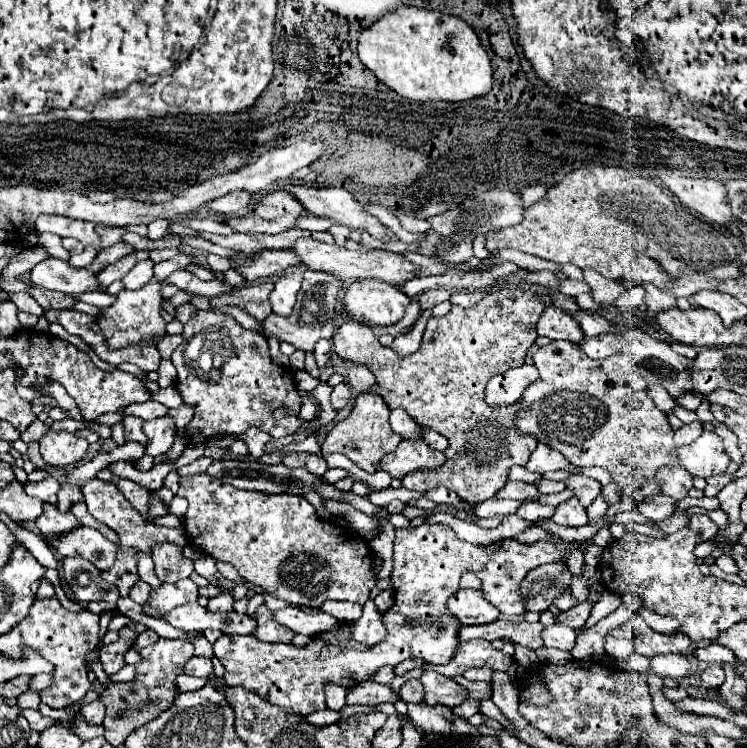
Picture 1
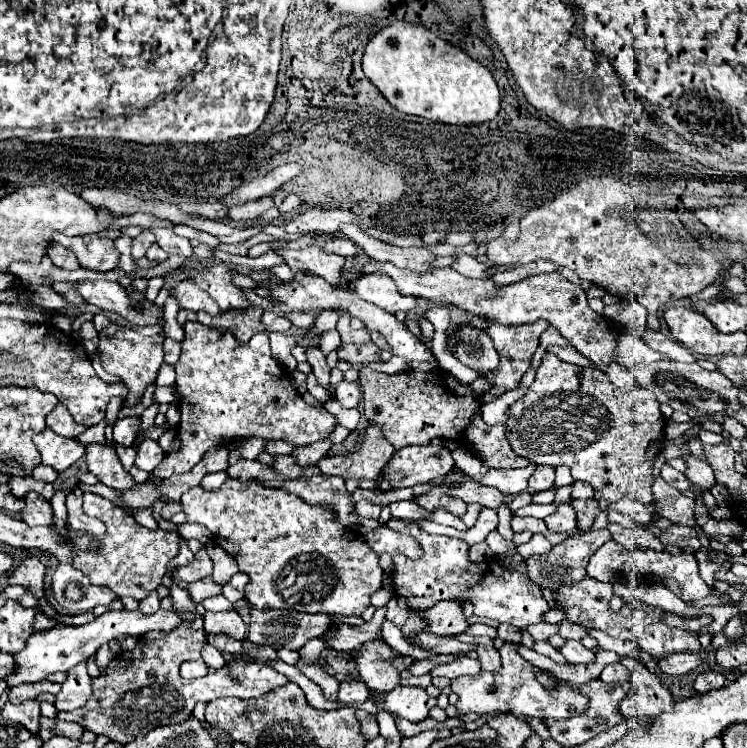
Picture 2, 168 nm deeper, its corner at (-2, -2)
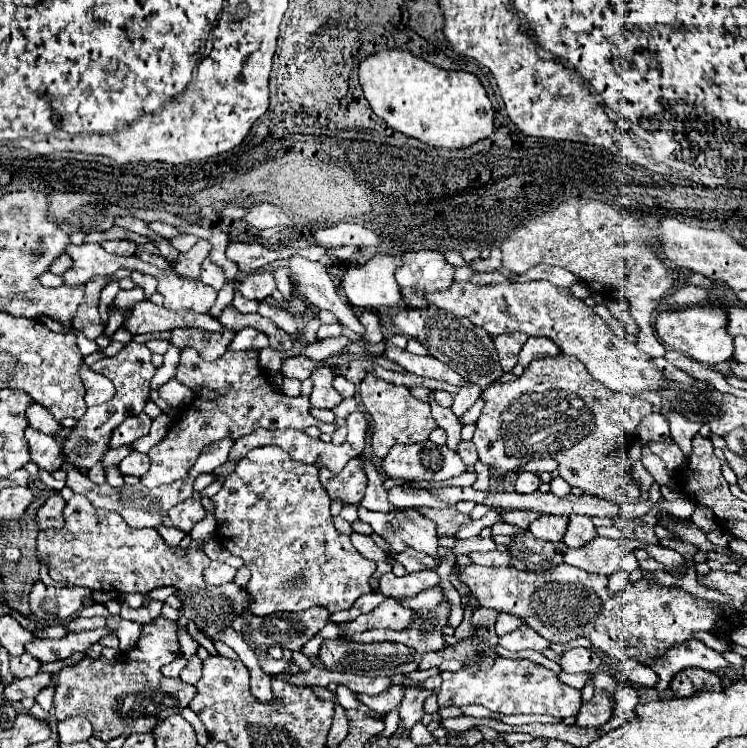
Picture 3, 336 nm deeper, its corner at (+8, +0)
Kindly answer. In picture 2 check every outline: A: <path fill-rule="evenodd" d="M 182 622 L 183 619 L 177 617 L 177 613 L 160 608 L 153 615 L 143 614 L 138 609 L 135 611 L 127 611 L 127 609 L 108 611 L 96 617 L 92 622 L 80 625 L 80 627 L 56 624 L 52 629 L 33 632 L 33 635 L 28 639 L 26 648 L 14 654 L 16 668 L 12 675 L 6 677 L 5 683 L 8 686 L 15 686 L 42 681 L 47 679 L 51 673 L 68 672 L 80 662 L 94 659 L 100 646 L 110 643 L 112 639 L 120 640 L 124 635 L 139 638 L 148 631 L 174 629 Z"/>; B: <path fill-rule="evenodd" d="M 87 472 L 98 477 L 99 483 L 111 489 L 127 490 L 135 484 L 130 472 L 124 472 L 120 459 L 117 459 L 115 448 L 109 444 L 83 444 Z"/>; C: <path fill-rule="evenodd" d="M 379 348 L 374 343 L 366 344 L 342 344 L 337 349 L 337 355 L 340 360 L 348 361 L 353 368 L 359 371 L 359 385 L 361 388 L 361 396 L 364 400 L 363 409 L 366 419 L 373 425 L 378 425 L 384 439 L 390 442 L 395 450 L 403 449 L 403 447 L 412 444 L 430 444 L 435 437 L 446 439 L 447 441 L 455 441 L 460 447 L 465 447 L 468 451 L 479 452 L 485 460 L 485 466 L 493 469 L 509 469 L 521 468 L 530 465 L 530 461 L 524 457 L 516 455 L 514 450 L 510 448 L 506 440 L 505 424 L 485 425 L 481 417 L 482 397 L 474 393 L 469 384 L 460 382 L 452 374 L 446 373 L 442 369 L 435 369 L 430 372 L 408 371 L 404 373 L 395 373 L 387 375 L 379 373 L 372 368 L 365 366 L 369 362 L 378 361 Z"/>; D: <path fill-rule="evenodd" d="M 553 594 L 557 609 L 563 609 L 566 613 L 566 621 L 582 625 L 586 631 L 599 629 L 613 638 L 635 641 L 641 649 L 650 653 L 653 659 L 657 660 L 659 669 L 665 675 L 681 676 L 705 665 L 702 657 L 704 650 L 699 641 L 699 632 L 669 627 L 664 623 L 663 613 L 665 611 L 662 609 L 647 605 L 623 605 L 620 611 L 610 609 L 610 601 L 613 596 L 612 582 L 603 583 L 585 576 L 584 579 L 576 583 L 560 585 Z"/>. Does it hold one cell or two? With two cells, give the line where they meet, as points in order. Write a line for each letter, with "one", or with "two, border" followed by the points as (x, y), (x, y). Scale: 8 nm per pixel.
A: one
B: one
C: one
D: two, border (701, 653), (674, 652), (657, 660)

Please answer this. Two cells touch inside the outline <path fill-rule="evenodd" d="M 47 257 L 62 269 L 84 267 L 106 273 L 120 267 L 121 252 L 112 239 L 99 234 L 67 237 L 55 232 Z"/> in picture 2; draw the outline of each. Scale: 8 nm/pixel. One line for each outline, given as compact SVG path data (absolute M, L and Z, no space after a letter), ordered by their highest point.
M55 232L53 242L70 249L76 255L80 268L106 273L120 267L121 252L108 237L99 234L67 237Z
M59 243L51 244L47 250L47 257L52 260L54 266L62 267L62 269L78 269L79 267L76 255Z

